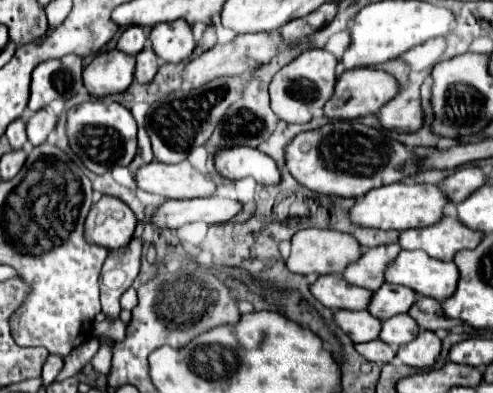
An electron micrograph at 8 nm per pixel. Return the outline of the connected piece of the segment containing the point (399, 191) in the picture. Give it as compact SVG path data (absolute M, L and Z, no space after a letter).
M388 184L374 188L348 208L348 220L360 228L380 228L380 230L408 230L436 224L442 218L442 208L446 204L444 192L434 184Z

